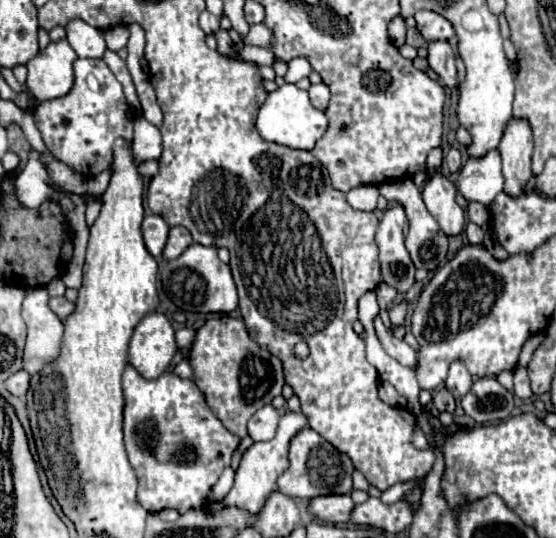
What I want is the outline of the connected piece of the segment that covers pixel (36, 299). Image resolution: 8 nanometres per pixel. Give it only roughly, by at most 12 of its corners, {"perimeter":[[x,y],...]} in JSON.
{"perimeter":[[38,287],[23,300],[23,368],[59,356],[63,322]]}

